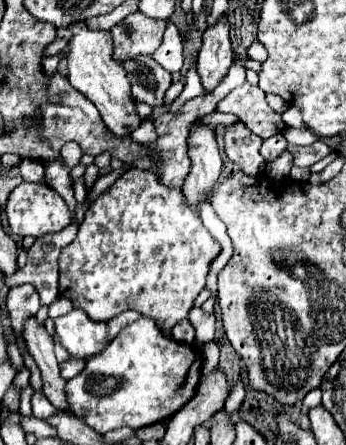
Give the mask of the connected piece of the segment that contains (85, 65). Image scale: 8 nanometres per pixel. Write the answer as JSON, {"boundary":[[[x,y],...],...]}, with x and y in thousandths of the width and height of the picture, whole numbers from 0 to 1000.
{"boundary":[[[249,47],[208,52],[191,61],[208,83],[197,92],[202,124],[197,124],[197,178],[214,200],[237,204],[289,249],[301,276],[318,294],[335,303],[358,303],[364,285],[382,294],[405,276],[405,258],[387,249],[382,222],[376,222],[376,182],[364,173],[364,160],[347,142],[324,133],[324,97],[318,97],[318,70],[277,70],[249,56]]]}

